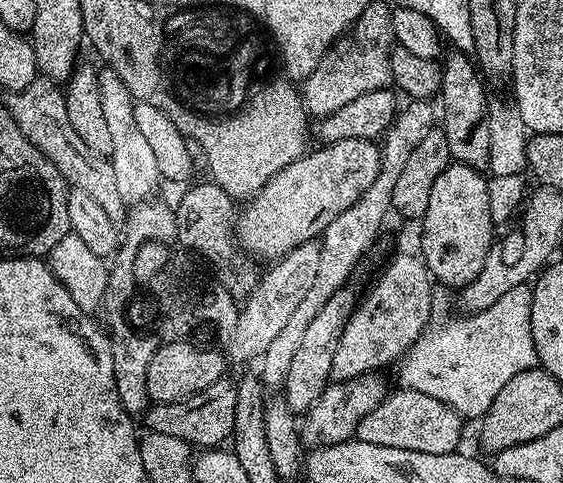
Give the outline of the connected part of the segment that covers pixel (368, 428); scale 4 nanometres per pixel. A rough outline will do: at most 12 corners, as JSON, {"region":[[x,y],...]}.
{"region":[[408,389],[390,390],[356,438],[452,455],[463,416]]}

